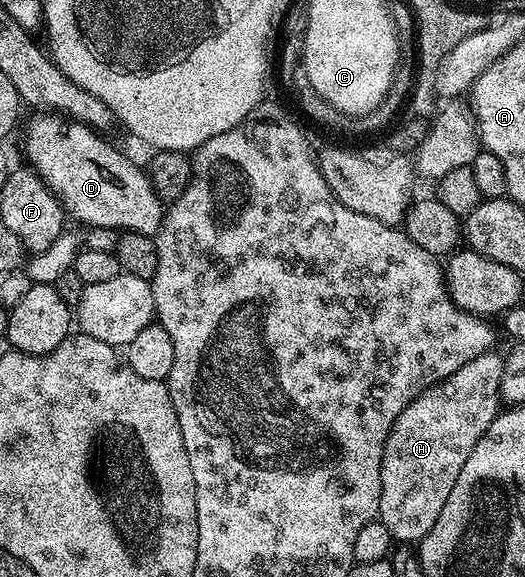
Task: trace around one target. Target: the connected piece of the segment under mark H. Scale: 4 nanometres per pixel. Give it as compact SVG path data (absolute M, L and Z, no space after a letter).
M489 352L482 356L474 356L458 372L454 372L446 380L431 386L422 392L405 410L402 411L391 433L384 444L384 459L380 465L382 472L382 496L380 497L380 513L378 520L390 528L393 539L400 544L416 544L434 528L434 520L442 513L442 507L454 489L458 480L458 472L462 472L462 464L474 452L474 444L482 440L486 428L490 428L496 415L502 410L500 385L504 372L504 358Z

